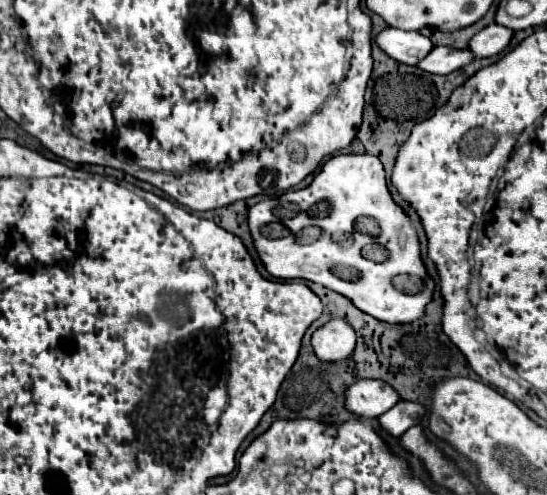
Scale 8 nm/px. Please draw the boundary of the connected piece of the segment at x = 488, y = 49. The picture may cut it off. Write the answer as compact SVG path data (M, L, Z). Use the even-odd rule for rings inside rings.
M490 24L484 30L480 30L468 44L468 48L478 56L478 58L488 58L500 54L508 44L510 38L514 36L514 30L508 30L506 26L500 24Z

